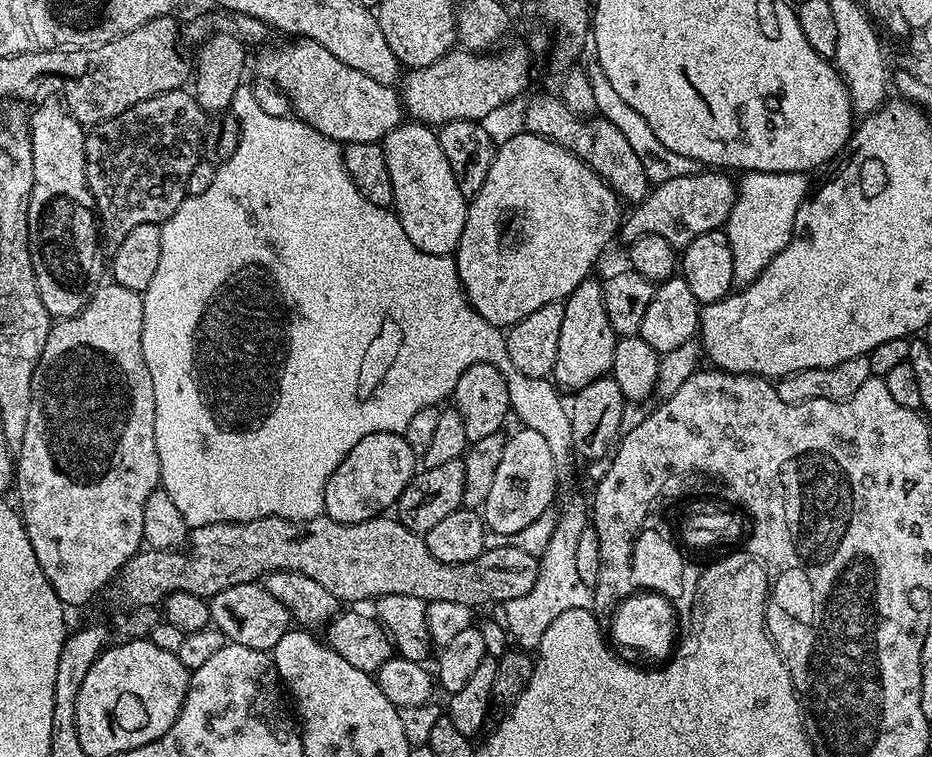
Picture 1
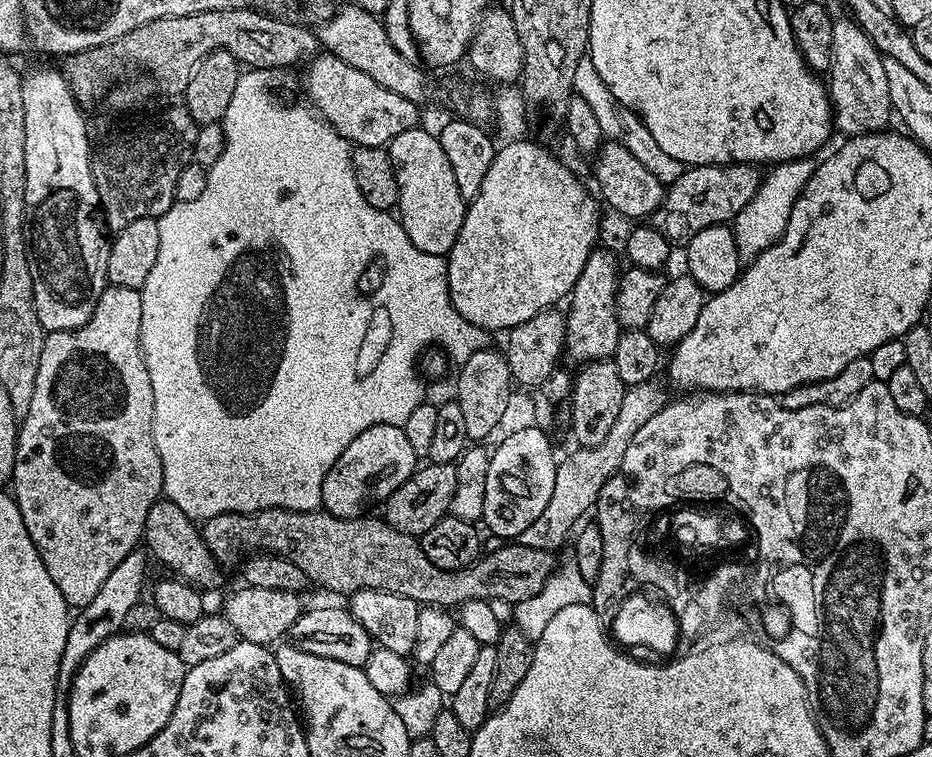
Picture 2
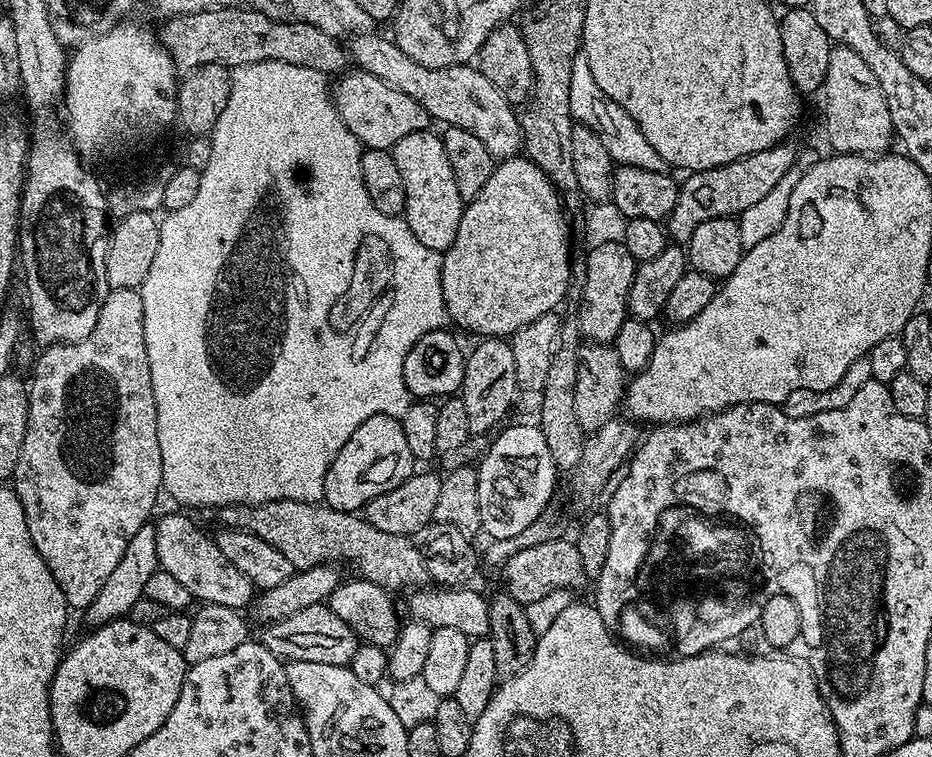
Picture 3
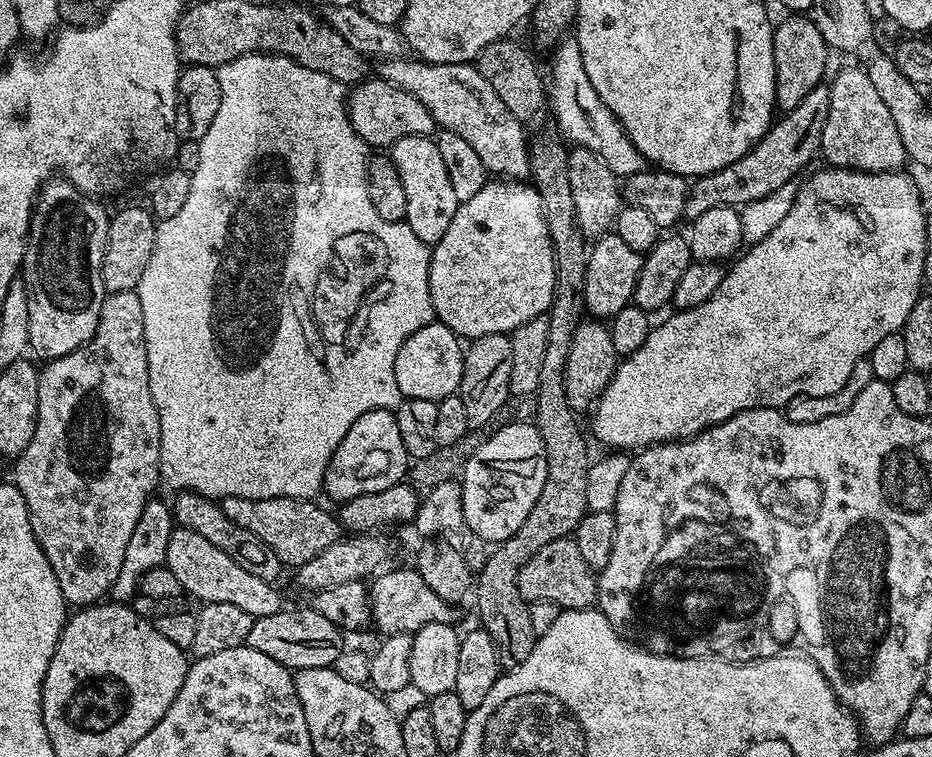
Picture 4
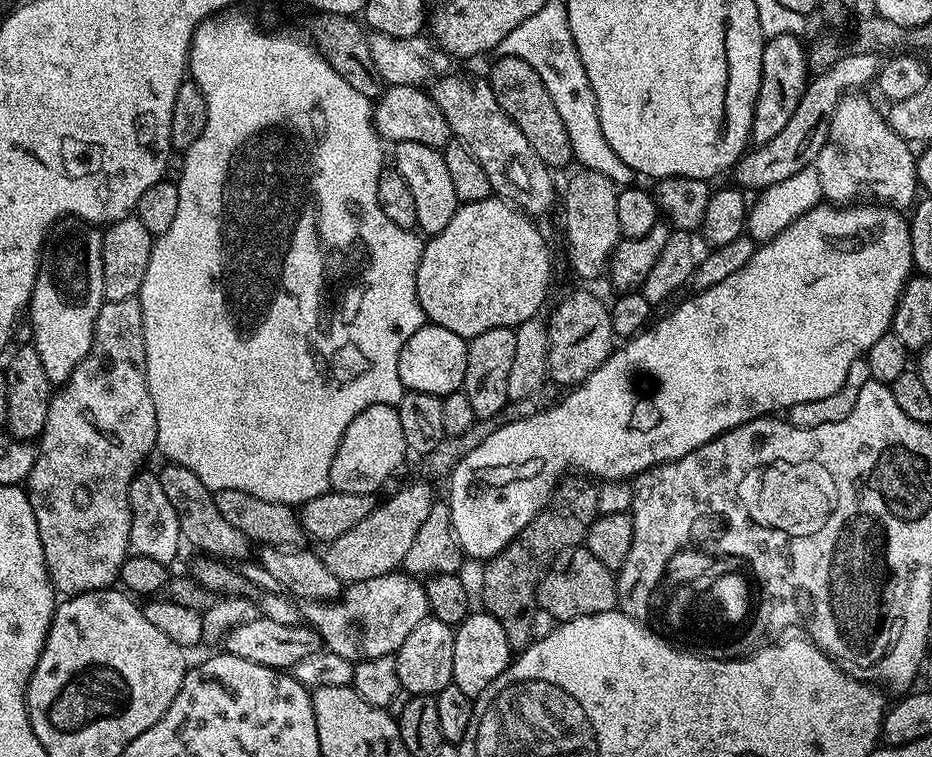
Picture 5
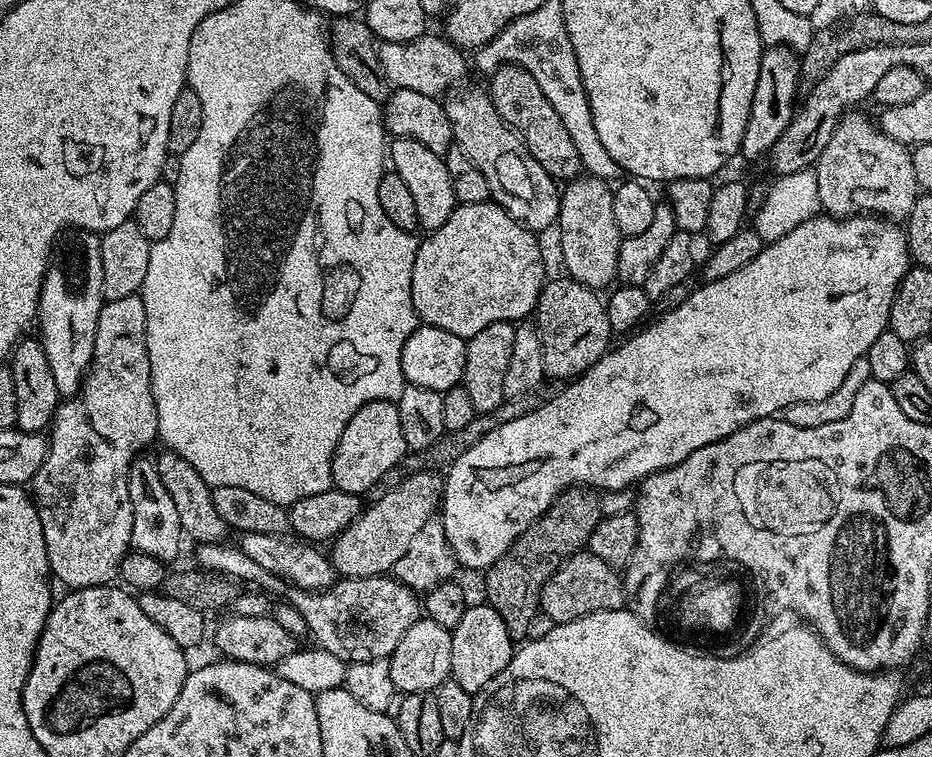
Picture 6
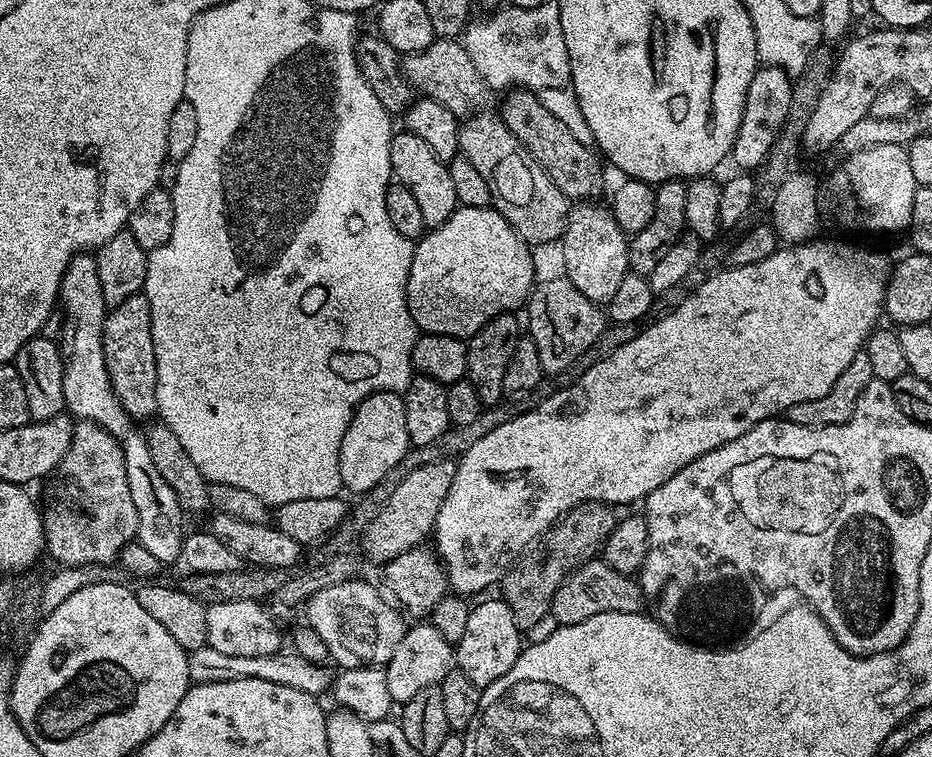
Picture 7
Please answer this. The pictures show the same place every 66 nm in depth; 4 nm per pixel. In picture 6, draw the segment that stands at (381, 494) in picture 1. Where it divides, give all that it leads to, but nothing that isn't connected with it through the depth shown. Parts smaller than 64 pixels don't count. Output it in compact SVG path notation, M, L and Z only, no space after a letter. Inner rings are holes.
M375 400L362 406L354 418L346 422L346 430L342 430L342 438L338 438L336 452L332 455L332 483L343 492L365 494L405 456L402 418L398 418L395 403Z

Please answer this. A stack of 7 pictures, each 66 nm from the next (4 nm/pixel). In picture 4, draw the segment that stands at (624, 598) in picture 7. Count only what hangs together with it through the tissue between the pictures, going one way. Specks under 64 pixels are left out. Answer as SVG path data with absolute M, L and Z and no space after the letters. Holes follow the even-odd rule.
M561 538L542 546L518 570L518 588L524 600L547 602L565 608L591 608L598 600L598 576L582 558L575 539Z

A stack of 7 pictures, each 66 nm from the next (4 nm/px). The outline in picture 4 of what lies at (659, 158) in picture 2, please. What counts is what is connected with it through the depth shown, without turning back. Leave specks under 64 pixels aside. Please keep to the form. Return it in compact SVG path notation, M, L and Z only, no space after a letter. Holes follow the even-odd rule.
M564 38L555 48L556 53L552 56L552 80L550 76L550 106L553 106L560 126L559 135L569 145L594 150L594 154L604 159L606 166L610 166L617 178L627 178L645 171L644 155L636 149L634 142L630 142L630 138L624 133L624 127L618 123L606 102L598 98L598 90L590 86L590 78L586 78L586 66L582 66L578 42L574 38Z

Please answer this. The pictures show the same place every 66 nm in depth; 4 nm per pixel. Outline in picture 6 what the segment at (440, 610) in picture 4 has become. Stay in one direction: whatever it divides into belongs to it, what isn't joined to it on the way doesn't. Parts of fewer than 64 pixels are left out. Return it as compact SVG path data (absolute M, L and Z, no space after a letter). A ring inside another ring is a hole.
M386 574L360 579L345 577L318 593L291 587L286 600L302 614L309 633L315 636L319 647L342 658L347 664L387 659L403 635L422 616L419 595L395 577Z

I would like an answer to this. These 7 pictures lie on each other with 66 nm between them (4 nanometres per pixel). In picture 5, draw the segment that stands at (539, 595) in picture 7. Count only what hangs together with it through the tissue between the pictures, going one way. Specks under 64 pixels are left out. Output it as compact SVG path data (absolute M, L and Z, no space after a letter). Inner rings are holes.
M565 475L561 479L544 509L497 556L491 557L483 565L484 581L480 584L480 596L484 599L483 611L498 618L513 650L527 648L534 639L532 623L538 607L536 584L546 566L551 565L561 552L581 547L587 541L590 526L601 511L600 496L592 485L595 483L587 475L572 475Z

